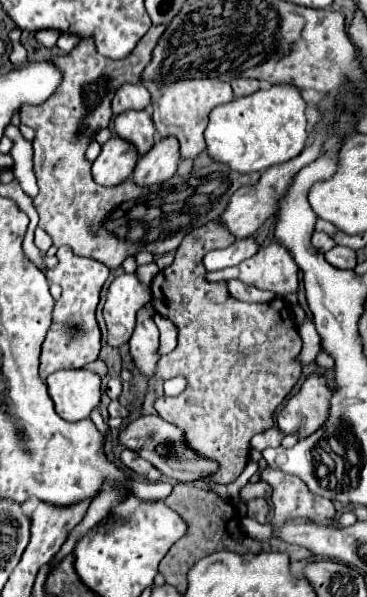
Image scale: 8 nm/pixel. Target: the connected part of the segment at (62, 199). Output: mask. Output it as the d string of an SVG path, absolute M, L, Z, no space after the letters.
M151 26L147 30L147 34L139 40L139 44L135 46L135 50L123 58L123 60L111 60L101 56L95 46L93 40L81 40L69 54L65 56L53 56L51 62L53 66L57 66L57 70L61 70L63 80L59 84L59 88L55 90L53 96L49 96L43 104L39 106L21 106L21 122L31 126L35 130L35 140L33 140L33 170L37 176L37 184L39 184L39 194L35 198L35 208L39 212L39 228L43 228L51 238L55 246L71 246L73 252L77 256L89 256L93 260L103 262L109 268L117 268L123 264L123 260L137 252L151 252L155 256L173 252L179 248L181 240L195 228L203 226L209 222L209 212L211 212L211 220L217 220L217 216L225 210L231 194L245 186L251 184L251 176L249 174L239 174L235 170L231 170L227 164L209 164L207 168L197 168L193 174L181 178L181 176L173 176L171 180L167 180L167 184L159 186L155 184L151 188L151 198L149 198L149 188L137 188L137 184L133 184L133 180L125 180L125 184L119 184L117 188L101 188L99 184L95 184L93 176L91 176L91 162L85 158L85 150L89 146L89 142L95 138L97 130L107 128L111 122L111 98L115 96L115 92L125 84L125 82L139 82L141 80L141 72L145 68L145 64L149 64L151 60L151 52L159 40L159 36L163 34L165 26Z

